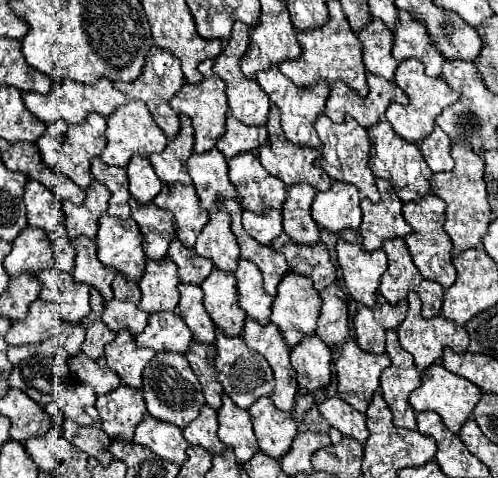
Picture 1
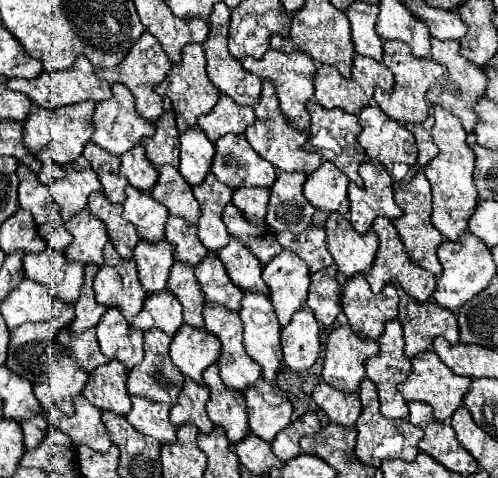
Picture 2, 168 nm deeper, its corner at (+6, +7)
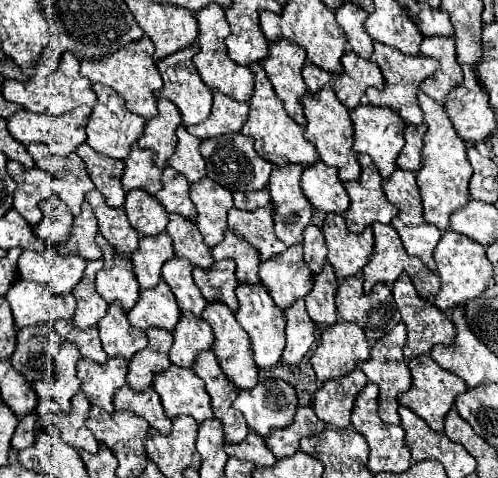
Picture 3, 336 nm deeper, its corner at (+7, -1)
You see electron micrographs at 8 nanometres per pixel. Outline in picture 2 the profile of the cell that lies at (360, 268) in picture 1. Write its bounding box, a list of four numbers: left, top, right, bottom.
[326,214,378,278]

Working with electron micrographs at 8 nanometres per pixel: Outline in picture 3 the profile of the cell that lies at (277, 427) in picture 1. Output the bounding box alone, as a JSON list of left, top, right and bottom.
[233,378,297,438]

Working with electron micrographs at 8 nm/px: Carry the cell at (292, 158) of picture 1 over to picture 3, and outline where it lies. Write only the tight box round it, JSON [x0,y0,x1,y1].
[241,64,319,168]

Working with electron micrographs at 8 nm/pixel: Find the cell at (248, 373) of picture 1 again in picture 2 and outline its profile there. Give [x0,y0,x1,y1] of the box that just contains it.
[204,302,262,390]

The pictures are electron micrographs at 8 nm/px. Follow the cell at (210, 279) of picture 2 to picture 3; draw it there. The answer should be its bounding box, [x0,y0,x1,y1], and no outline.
[193,260,239,312]

